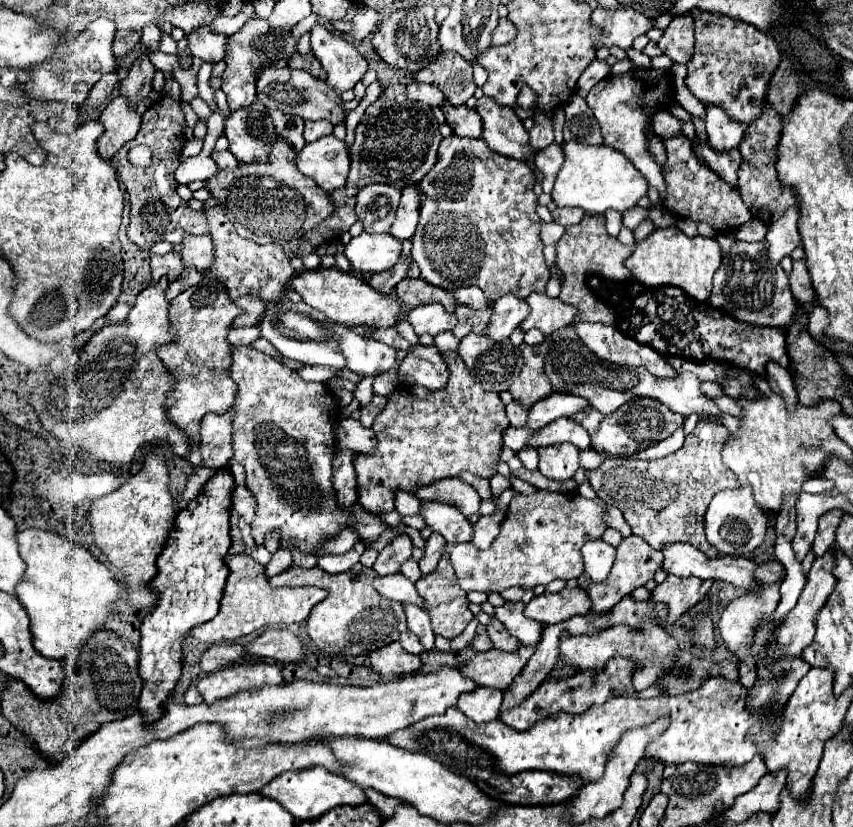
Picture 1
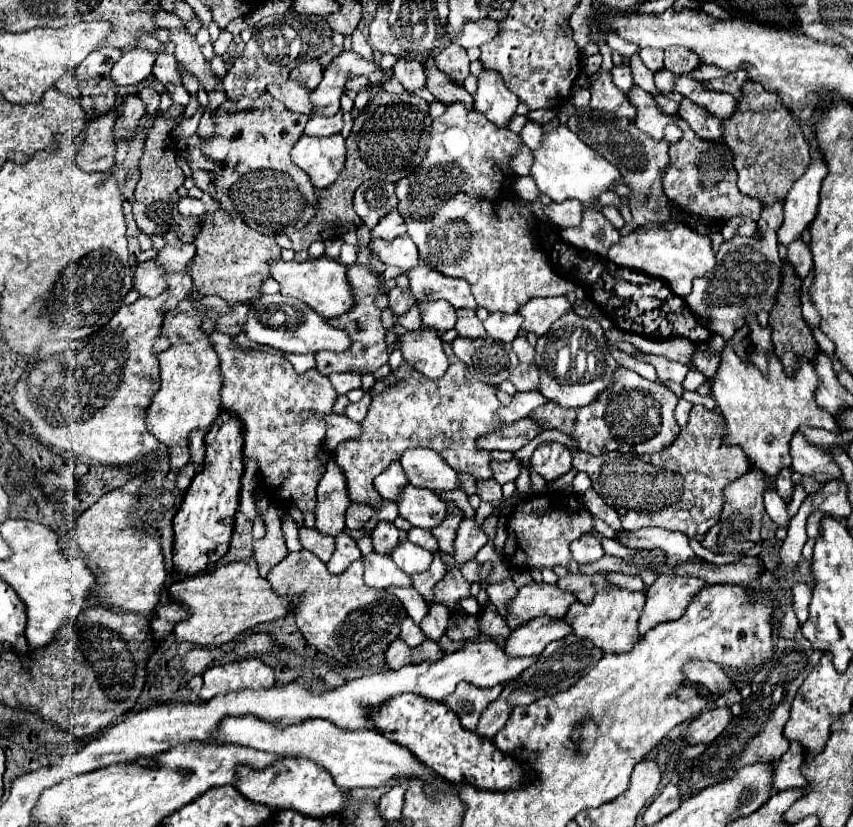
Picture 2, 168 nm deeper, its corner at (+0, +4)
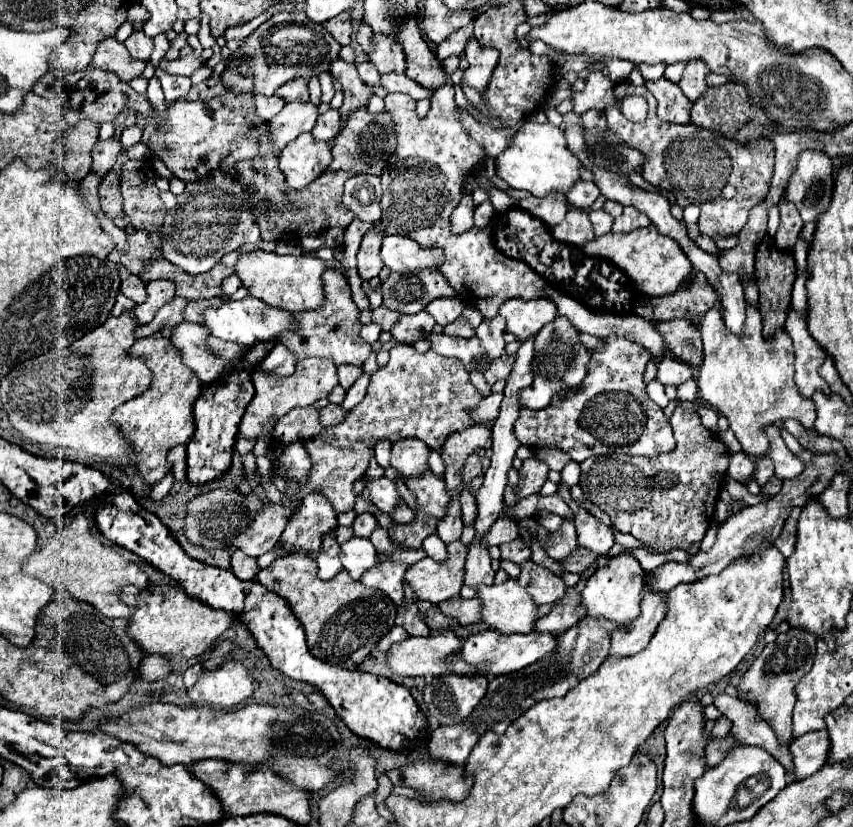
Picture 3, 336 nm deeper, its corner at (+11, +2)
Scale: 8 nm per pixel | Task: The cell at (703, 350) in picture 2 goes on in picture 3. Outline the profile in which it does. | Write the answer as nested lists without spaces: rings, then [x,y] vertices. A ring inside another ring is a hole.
[[[673,319],[673,321],[663,321],[663,323],[655,323],[657,331],[661,333],[661,337],[665,339],[667,347],[671,349],[671,353],[685,361],[691,367],[699,367],[701,359],[703,359],[703,347],[701,347],[701,335],[699,329],[689,323],[689,321],[681,321],[681,319]]]

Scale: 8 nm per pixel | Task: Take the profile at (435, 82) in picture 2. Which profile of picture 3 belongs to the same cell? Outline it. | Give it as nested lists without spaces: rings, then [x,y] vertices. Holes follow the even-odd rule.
[[[411,13],[401,23],[401,31],[397,33],[397,41],[401,43],[407,57],[407,75],[429,89],[439,89],[445,83],[445,73],[441,63],[431,53],[429,45],[423,41],[417,27],[417,13]]]

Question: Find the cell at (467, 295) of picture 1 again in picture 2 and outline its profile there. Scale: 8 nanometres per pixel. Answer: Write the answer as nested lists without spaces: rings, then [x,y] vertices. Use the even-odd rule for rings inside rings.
[[[420,263],[412,271],[408,271],[410,279],[410,291],[416,297],[416,301],[438,301],[444,299],[448,301],[454,309],[468,307],[468,309],[478,309],[478,303],[464,279],[452,279],[446,277],[428,265]]]

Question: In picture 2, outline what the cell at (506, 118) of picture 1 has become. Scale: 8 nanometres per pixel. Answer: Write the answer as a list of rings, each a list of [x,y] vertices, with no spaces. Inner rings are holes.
[[[484,71],[478,79],[478,91],[474,95],[474,109],[480,111],[496,127],[506,129],[518,107],[516,95],[504,85],[498,73]]]

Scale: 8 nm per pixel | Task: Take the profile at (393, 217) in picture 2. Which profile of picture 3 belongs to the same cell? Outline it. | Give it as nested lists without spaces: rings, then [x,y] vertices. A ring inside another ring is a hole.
[[[379,221],[373,225],[373,229],[365,235],[365,239],[361,243],[361,249],[357,253],[357,261],[359,261],[359,277],[363,281],[377,277],[379,271],[383,269],[383,261],[379,257],[379,247],[381,247],[383,235],[385,235],[385,229]]]

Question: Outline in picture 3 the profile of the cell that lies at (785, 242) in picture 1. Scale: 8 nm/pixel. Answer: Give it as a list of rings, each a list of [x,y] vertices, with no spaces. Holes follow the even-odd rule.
[[[801,151],[789,185],[785,189],[787,201],[795,203],[805,223],[815,221],[831,201],[833,193],[833,163],[823,151]]]

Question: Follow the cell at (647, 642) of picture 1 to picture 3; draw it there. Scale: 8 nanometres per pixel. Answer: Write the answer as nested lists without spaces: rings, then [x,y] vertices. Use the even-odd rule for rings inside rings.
[[[619,553],[611,557],[605,567],[599,567],[595,571],[595,575],[587,581],[587,587],[583,589],[583,607],[587,609],[587,617],[607,617],[611,621],[617,621],[619,625],[627,625],[639,615],[643,575],[645,571],[631,553]]]

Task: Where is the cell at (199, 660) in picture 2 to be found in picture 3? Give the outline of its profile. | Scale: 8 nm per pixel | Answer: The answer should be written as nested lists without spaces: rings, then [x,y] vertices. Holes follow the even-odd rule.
[[[147,655],[141,661],[139,677],[143,677],[145,681],[157,681],[157,679],[165,679],[171,671],[173,671],[173,667],[171,667],[171,663],[165,657],[161,657],[161,655]]]

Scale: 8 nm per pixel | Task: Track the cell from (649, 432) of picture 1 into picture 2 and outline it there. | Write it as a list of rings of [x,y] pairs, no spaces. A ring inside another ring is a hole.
[[[620,367],[614,375],[612,387],[598,395],[590,405],[564,409],[558,403],[548,403],[538,407],[530,417],[538,419],[544,429],[558,429],[570,435],[578,443],[578,449],[590,455],[602,455],[604,451],[644,455],[662,451],[678,437],[680,427],[674,419],[676,403],[678,397],[666,385],[652,383],[638,373]]]

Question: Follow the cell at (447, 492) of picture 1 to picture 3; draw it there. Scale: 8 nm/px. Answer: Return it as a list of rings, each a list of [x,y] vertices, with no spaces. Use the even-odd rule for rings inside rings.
[[[421,439],[395,441],[391,447],[391,467],[403,477],[417,477],[429,469],[427,445]]]

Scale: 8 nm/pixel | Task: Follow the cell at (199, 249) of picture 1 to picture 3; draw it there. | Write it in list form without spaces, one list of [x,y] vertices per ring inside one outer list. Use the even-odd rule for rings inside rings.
[[[129,231],[127,243],[129,243],[129,247],[125,253],[119,251],[117,247],[113,247],[109,253],[109,261],[127,267],[135,275],[139,275],[141,269],[145,269],[149,257],[161,257],[161,253],[151,245],[145,231]]]

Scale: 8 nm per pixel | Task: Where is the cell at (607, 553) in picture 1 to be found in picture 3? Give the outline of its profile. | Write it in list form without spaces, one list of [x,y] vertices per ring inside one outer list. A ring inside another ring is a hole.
[[[565,521],[557,531],[549,533],[549,543],[547,543],[545,551],[551,559],[559,561],[559,559],[571,555],[575,549],[577,549],[577,533],[575,533],[573,523]]]

